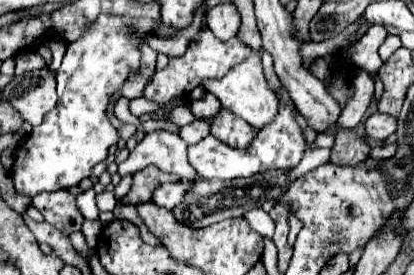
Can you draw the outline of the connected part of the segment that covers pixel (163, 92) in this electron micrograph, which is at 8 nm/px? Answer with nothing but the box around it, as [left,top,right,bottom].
[143,25,253,105]

